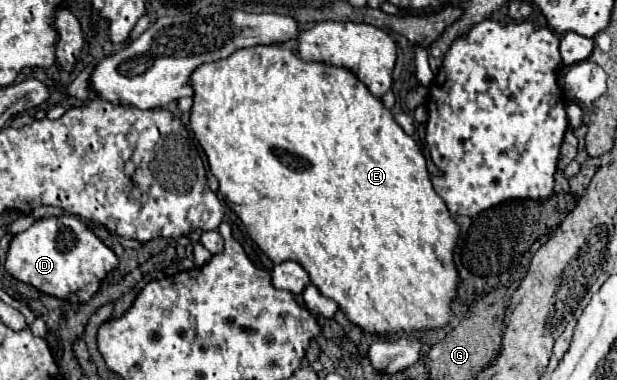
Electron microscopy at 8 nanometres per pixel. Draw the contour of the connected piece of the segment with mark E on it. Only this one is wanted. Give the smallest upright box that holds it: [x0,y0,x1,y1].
[191,45,459,333]

